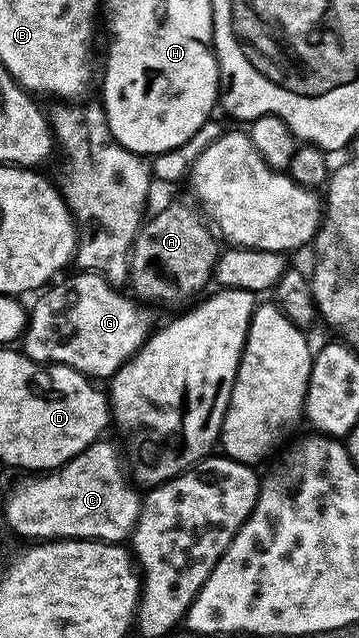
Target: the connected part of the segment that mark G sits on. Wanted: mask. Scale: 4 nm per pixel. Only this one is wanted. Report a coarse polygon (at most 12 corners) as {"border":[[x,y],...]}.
{"border":[[74,272],[29,307],[34,362],[109,380],[150,337],[147,307]]}

